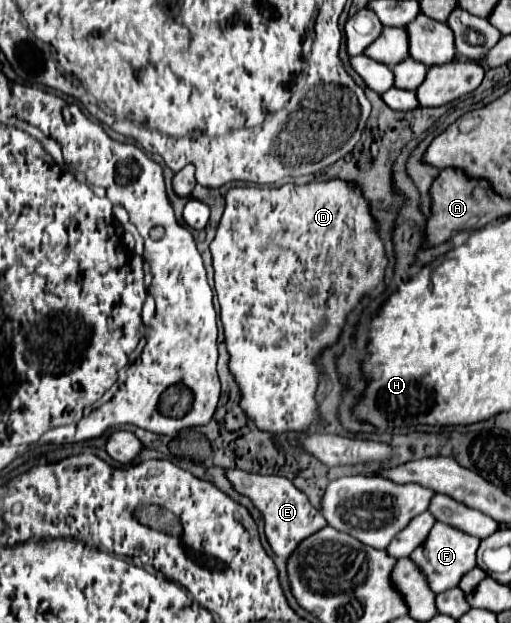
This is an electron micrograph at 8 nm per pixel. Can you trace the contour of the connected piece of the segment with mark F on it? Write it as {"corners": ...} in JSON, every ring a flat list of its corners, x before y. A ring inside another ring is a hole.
{"corners":[[434,523,434,527,428,533,426,541,410,553,410,559,424,573,428,587,438,595,444,589,456,587,460,583,462,575,476,567,476,549,478,549,478,545,480,545,478,537,468,537,466,533,460,533,458,529,452,529,450,525]]}

